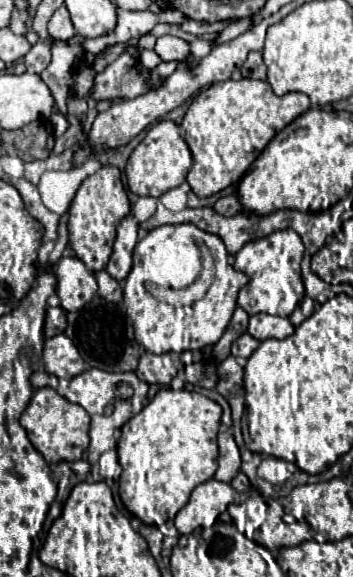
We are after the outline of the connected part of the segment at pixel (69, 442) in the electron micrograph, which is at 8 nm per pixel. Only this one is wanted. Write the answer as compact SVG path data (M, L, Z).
M42 387L36 389L26 411L20 417L20 425L26 429L28 439L36 447L36 451L42 453L42 457L50 463L58 461L78 461L84 457L90 437L88 437L88 427L90 427L90 417L80 405L70 403L68 399L60 397L52 387Z

